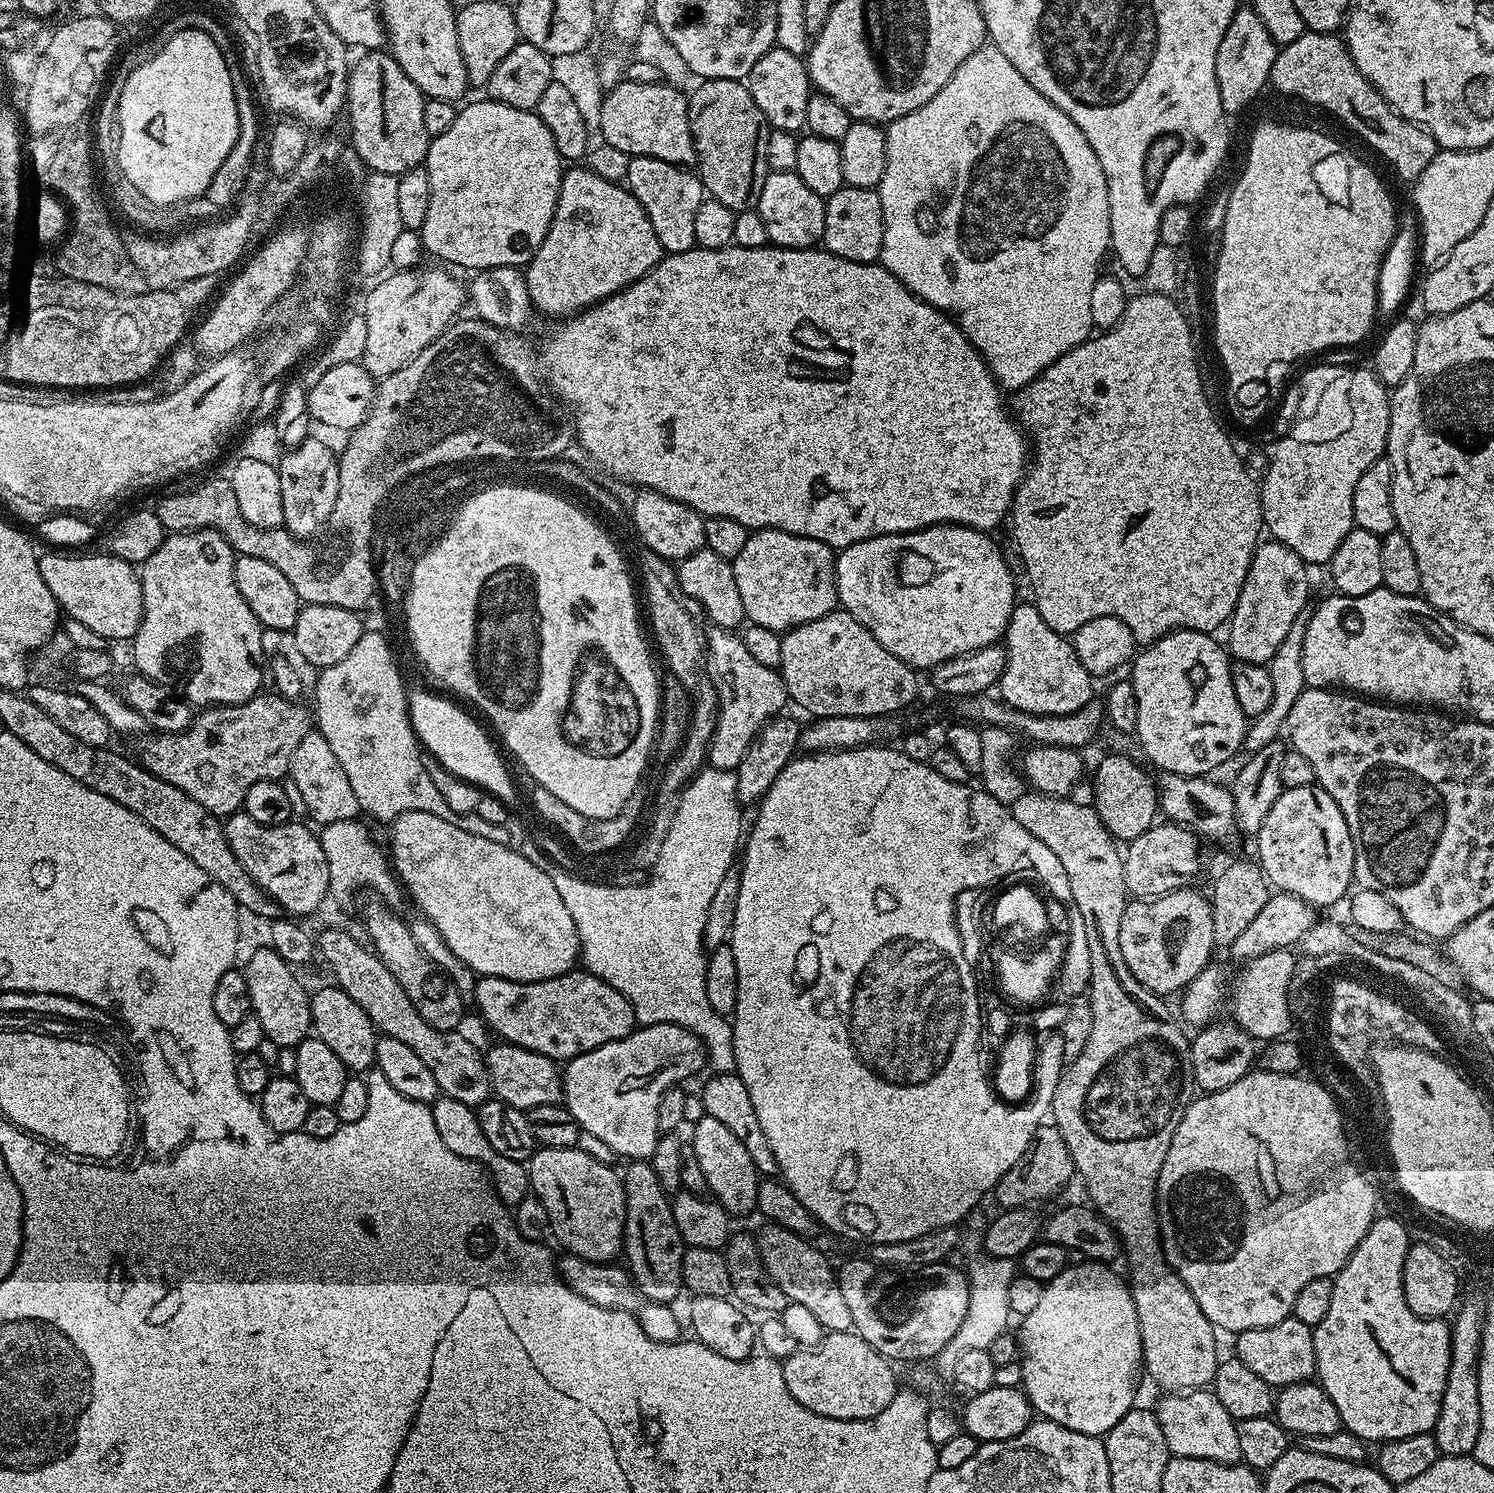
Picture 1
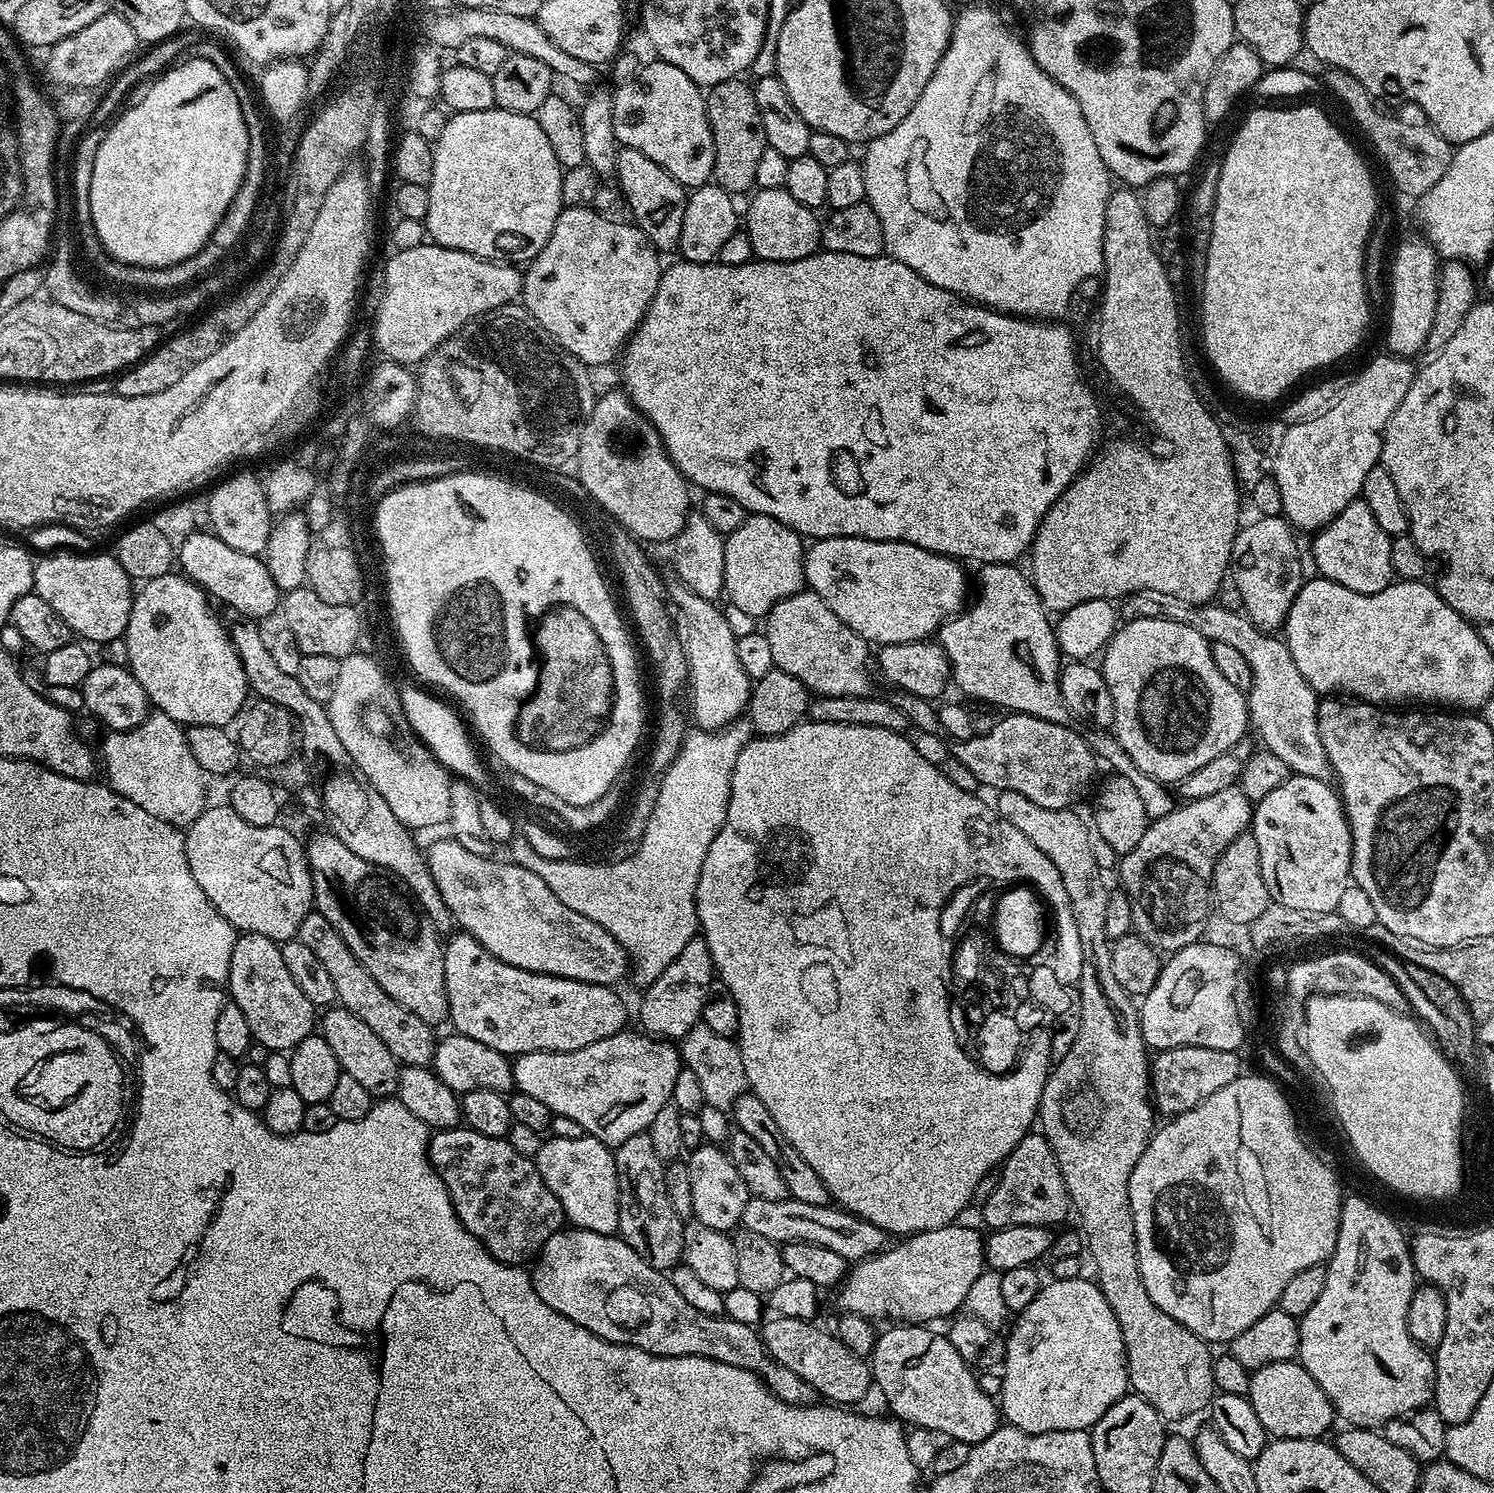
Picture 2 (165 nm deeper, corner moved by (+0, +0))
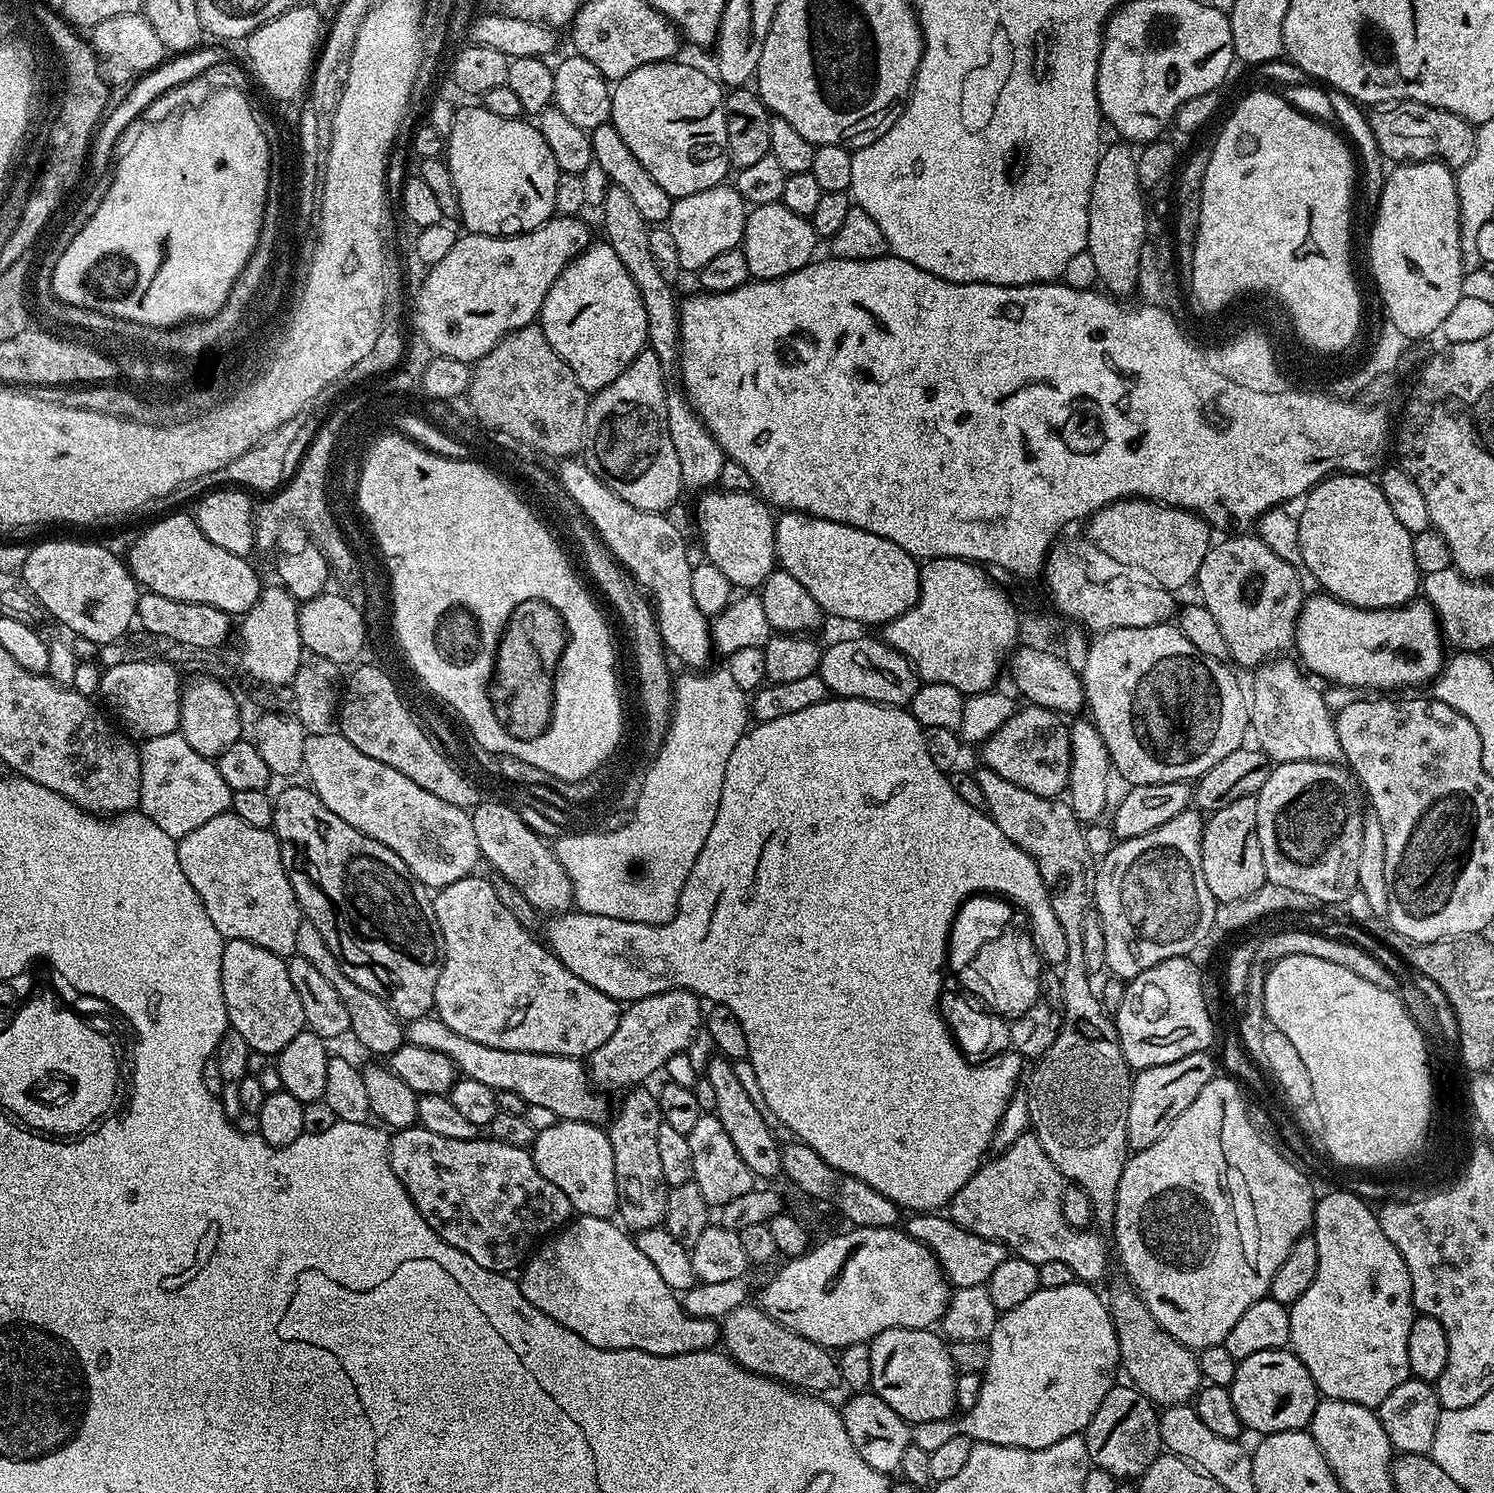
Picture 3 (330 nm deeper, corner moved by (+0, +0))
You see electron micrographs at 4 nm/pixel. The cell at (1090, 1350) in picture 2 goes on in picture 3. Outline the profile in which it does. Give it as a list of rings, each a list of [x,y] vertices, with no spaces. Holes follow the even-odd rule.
[[[1083,1282],[1046,1289],[1040,1287],[1022,1306],[997,1315],[994,1330],[986,1341],[988,1365],[982,1373],[978,1406],[964,1417],[963,1431],[973,1441],[1015,1448],[1045,1448],[1083,1433],[1094,1418],[1102,1398],[1114,1387],[1121,1367],[1120,1347],[1105,1297]]]

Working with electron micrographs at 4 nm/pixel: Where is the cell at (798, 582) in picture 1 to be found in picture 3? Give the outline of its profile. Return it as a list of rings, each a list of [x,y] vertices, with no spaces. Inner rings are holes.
[[[708,490],[699,497],[700,504],[696,508],[698,516],[698,524],[700,526],[700,536],[704,539],[704,552],[706,555],[707,563],[713,564],[726,576],[729,580],[731,587],[736,590],[756,590],[764,583],[764,579],[769,576],[772,571],[777,567],[778,561],[776,559],[776,516],[773,509],[759,495],[752,492],[726,492],[723,490]]]

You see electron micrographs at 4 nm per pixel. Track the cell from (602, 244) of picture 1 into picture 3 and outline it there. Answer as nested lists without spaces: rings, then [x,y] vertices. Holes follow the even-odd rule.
[[[594,242],[572,257],[542,302],[538,326],[546,334],[546,342],[550,342],[562,362],[574,370],[574,378],[578,378],[589,394],[601,392],[610,386],[610,382],[614,382],[614,378],[618,378],[618,374],[630,366],[632,359],[645,351],[648,343],[646,306],[642,306],[642,294],[638,286],[634,286],[630,270],[622,266],[622,258],[618,258],[618,254],[614,254],[606,242]]]

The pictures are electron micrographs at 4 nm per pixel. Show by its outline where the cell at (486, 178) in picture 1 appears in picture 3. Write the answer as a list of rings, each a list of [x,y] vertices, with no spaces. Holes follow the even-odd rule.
[[[483,106],[477,108],[456,108],[454,126],[446,137],[446,163],[450,178],[454,178],[454,190],[458,190],[460,207],[459,223],[464,223],[469,233],[477,236],[520,236],[523,232],[533,232],[556,212],[554,190],[558,190],[561,171],[542,138],[535,123],[527,124],[527,119],[511,120],[490,114]]]

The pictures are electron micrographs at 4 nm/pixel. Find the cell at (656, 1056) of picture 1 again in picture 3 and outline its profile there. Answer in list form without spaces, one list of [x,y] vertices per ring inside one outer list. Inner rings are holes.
[[[429,1015],[409,1021],[405,1025],[405,1039],[407,1043],[425,1046],[426,1049],[438,1050],[439,1053],[446,1054],[451,1061],[455,1062],[457,1071],[465,1079],[485,1083],[486,1086],[499,1092],[513,1090],[527,1105],[547,1106],[548,1109],[554,1110],[554,1114],[561,1120],[581,1120],[587,1124],[603,1125],[609,1119],[610,1108],[608,1112],[607,1098],[595,1092],[597,1089],[590,1083],[587,1067],[577,1057],[534,1054],[530,1051],[498,1050],[496,1047],[484,1046],[480,1042],[464,1038],[462,1034],[454,1033],[454,1030],[450,1030],[439,1017]]]

